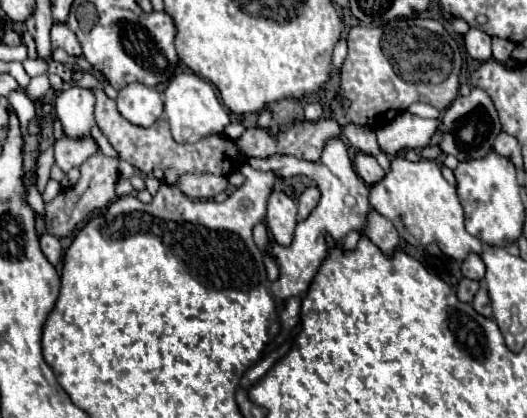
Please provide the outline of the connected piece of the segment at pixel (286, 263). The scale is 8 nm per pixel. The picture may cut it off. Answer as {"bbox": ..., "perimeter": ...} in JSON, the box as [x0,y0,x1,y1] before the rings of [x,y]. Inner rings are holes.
{"bbox":[248,139,372,307],"perimeter":[[[342,139],[328,141],[326,147],[324,147],[322,157],[316,163],[302,161],[302,159],[296,159],[296,157],[286,157],[286,155],[274,155],[274,157],[268,157],[268,159],[250,159],[248,163],[256,171],[270,171],[272,169],[272,171],[276,171],[280,175],[286,175],[286,177],[306,175],[306,177],[316,181],[316,185],[322,193],[318,207],[310,213],[310,217],[306,221],[298,223],[292,245],[290,247],[274,245],[274,257],[278,261],[280,279],[276,283],[272,283],[272,293],[276,297],[278,307],[282,307],[288,297],[302,295],[310,287],[310,283],[312,283],[314,275],[318,273],[322,261],[330,253],[330,245],[326,243],[326,237],[332,237],[332,241],[336,245],[342,245],[344,237],[350,231],[364,233],[366,213],[372,209],[370,201],[368,201],[370,187],[352,169],[350,159],[348,159],[348,149],[346,149],[346,143]]]}

